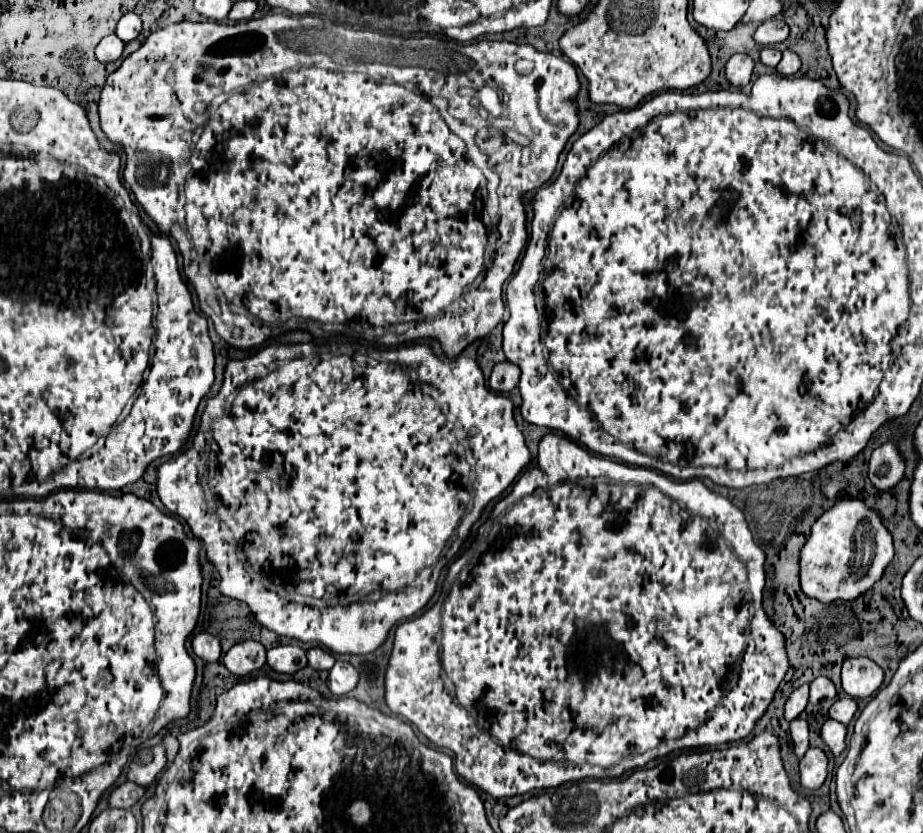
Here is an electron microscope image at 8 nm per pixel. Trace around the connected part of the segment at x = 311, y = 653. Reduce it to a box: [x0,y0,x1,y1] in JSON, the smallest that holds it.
[308,648,334,670]

